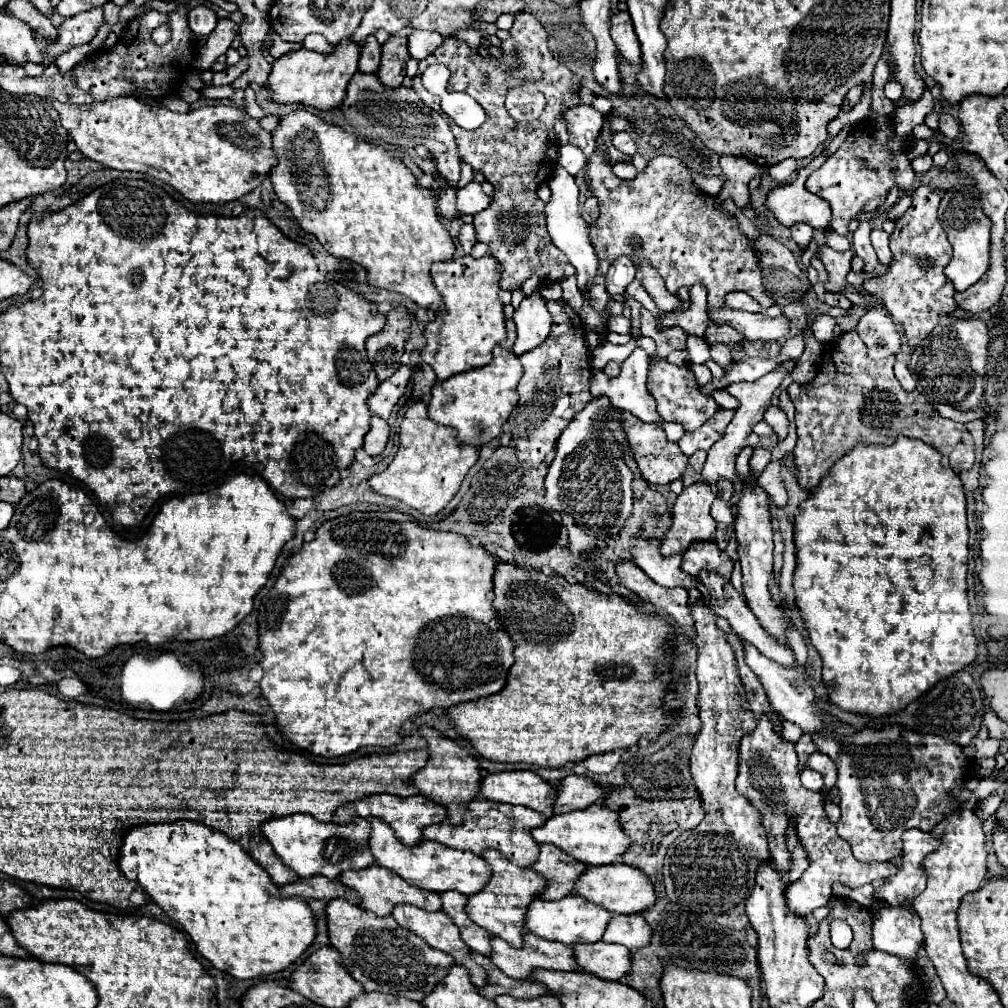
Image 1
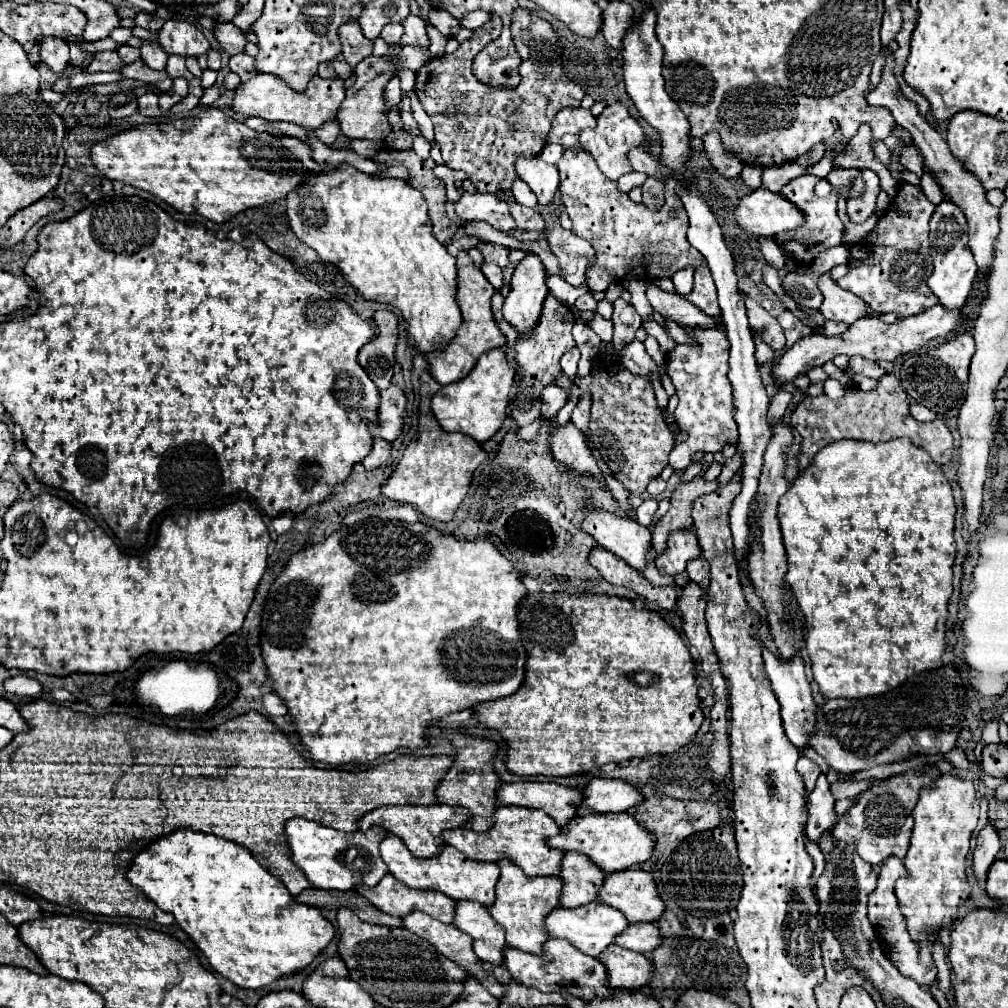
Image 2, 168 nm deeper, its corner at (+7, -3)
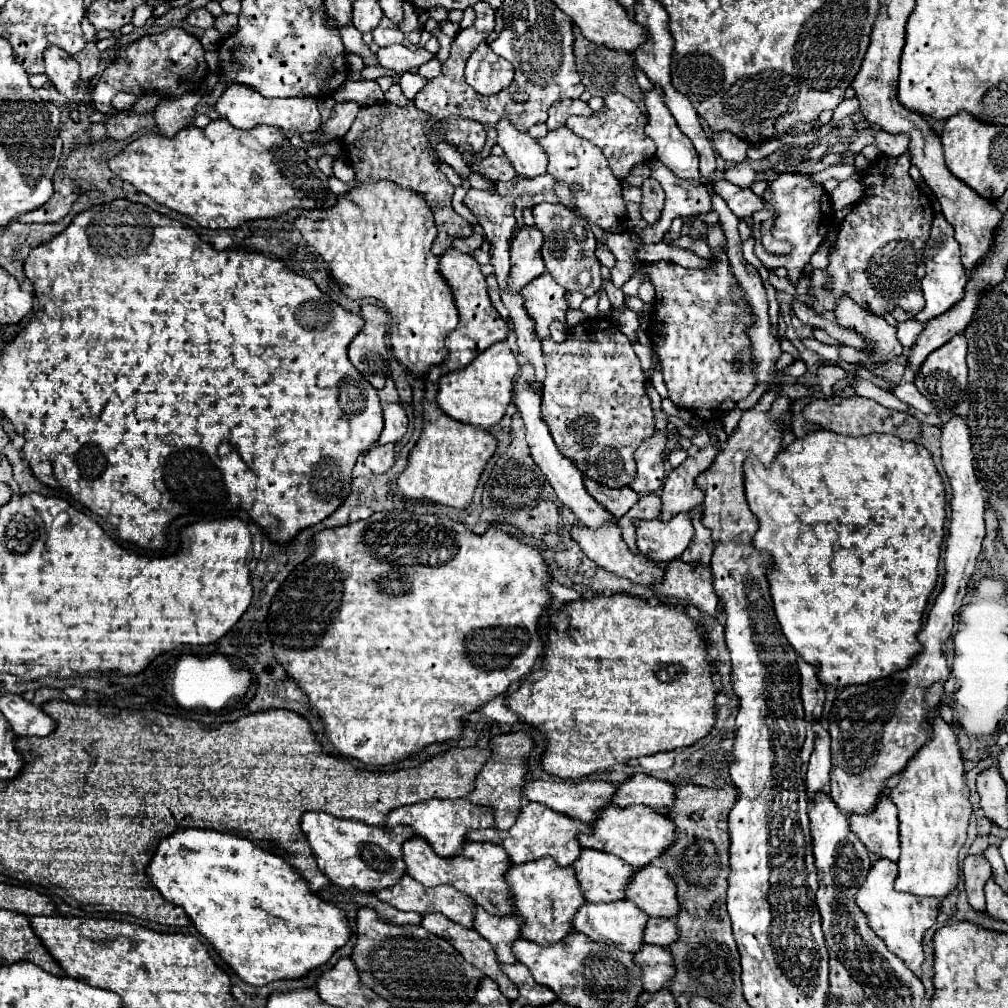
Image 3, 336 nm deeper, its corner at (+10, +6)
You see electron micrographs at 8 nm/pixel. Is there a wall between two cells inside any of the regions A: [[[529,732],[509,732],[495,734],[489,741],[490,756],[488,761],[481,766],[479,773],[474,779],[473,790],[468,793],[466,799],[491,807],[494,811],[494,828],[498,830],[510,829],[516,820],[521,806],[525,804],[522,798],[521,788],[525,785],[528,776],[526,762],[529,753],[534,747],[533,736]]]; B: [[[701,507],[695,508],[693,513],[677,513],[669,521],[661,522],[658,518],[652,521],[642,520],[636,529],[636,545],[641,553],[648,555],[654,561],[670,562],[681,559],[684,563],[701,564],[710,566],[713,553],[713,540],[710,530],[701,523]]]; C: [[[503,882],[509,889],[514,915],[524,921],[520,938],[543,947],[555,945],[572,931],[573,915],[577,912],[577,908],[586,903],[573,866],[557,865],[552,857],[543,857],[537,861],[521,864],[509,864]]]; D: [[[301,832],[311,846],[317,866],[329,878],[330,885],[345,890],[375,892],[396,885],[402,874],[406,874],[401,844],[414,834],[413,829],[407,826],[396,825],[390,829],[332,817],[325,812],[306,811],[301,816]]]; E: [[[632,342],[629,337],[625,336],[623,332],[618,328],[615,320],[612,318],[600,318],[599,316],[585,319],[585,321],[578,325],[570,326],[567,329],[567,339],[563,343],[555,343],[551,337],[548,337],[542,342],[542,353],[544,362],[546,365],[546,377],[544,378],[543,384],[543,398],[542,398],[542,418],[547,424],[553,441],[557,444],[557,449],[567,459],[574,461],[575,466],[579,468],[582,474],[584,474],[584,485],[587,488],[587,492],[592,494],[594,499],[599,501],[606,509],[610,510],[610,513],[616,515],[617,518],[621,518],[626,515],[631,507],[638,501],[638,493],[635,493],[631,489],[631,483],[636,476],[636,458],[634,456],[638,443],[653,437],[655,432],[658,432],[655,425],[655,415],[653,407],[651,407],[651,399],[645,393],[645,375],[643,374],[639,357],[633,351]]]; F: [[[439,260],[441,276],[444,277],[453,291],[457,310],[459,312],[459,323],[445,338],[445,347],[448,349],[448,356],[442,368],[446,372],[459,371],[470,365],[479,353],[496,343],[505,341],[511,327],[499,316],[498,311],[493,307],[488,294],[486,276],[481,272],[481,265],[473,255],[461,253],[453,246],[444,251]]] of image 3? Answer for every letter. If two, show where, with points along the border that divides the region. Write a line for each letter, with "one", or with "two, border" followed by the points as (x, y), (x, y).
A: one
B: two, border (693, 513), (691, 517), (694, 533), (680, 557)
C: one
D: one
E: two, border (584, 476), (589, 476), (599, 483), (604, 483), (610, 487), (629, 486)
F: one

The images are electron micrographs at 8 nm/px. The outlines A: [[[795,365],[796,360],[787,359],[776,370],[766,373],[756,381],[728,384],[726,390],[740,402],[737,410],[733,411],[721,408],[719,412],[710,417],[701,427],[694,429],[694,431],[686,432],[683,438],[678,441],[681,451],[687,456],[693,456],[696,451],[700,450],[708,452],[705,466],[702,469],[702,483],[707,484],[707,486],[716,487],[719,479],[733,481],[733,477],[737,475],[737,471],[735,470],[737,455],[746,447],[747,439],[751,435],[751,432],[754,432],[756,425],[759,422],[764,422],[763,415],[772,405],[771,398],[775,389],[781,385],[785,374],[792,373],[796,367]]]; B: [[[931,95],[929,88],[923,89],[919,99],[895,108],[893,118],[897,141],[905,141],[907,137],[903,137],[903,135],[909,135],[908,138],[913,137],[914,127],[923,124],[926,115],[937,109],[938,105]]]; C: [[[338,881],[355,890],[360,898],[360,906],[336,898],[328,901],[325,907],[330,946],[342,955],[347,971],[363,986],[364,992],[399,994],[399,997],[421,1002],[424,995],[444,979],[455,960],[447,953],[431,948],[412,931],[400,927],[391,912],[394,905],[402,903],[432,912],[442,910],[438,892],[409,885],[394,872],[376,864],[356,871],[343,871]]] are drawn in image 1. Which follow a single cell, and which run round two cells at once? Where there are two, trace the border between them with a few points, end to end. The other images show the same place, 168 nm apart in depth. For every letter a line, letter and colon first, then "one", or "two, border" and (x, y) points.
A: two, border (734, 411), (732, 419), (722, 435), (708, 451)
B: one
C: two, border (359, 907), (370, 910), (378, 916), (390, 914)

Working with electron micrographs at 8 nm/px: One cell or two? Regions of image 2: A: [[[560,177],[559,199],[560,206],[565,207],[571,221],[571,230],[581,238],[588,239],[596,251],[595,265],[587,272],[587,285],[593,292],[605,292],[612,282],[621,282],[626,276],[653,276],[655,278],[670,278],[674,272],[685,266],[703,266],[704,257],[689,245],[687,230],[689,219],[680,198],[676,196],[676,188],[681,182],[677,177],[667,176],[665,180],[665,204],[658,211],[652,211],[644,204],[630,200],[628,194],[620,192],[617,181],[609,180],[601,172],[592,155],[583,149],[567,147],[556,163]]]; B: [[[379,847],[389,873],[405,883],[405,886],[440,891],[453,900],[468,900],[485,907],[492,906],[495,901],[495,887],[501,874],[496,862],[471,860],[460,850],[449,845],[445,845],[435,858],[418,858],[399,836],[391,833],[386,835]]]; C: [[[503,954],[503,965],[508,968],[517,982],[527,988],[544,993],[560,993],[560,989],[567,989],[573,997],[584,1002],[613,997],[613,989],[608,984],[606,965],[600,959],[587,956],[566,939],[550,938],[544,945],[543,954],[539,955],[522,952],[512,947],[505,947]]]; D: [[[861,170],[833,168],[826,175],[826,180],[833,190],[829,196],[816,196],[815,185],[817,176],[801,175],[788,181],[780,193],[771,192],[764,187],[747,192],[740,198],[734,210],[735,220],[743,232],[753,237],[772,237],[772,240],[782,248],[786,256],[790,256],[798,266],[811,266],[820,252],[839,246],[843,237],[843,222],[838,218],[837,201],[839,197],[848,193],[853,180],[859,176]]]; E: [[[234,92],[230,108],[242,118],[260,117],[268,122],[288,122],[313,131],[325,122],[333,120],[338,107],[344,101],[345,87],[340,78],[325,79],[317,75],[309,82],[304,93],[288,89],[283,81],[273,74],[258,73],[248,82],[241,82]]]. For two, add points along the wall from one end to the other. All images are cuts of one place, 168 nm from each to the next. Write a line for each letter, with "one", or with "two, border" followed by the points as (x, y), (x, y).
A: one
B: one
C: one
D: two, border (778, 193), (783, 195), (803, 218), (793, 229), (772, 237)
E: one

